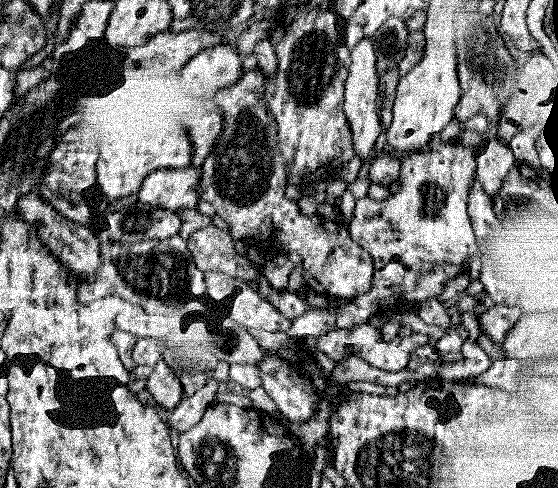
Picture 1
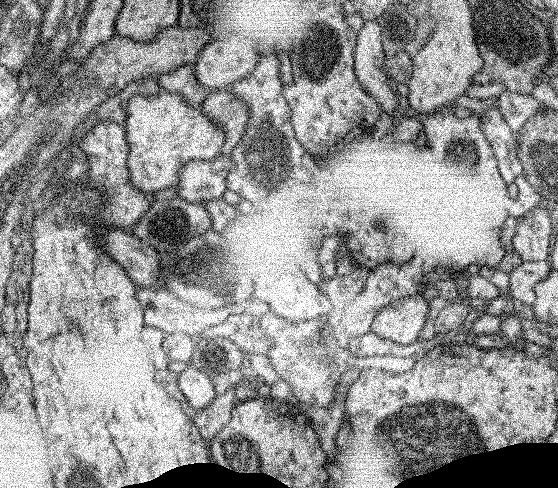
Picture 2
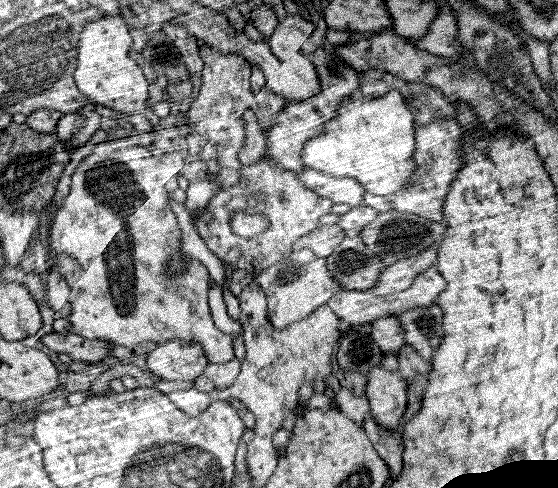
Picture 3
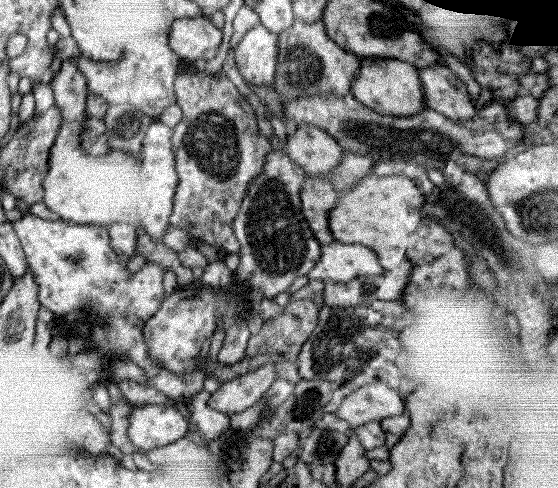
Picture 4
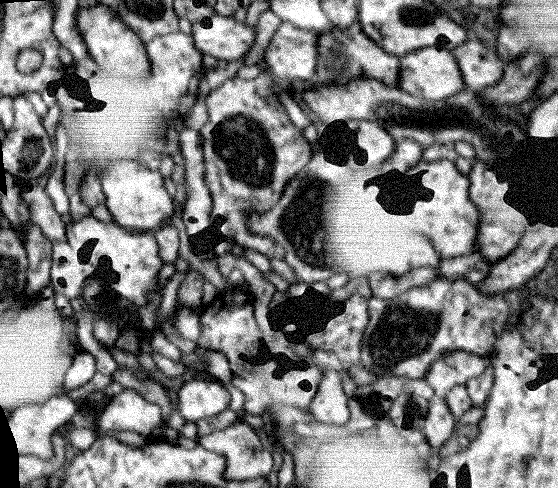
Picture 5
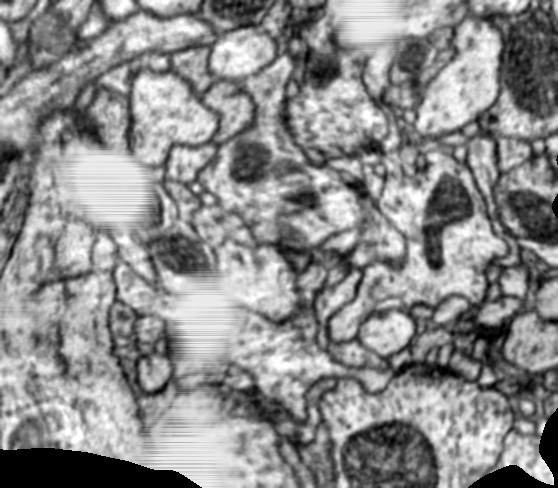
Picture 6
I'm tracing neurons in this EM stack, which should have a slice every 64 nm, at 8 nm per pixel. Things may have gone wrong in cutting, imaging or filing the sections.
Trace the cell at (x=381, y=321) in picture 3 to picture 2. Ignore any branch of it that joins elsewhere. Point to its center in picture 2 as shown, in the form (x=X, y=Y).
(x=180, y=347)

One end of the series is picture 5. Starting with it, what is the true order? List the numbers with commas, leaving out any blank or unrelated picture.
5, 4, 1, 2, 6, 3

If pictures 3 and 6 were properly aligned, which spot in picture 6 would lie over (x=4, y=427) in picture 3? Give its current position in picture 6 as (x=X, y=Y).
(x=542, y=411)

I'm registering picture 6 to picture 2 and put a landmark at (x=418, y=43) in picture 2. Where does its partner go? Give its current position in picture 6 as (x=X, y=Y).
(x=435, y=71)

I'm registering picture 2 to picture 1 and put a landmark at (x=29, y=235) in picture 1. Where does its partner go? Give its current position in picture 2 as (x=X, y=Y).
(x=69, y=240)

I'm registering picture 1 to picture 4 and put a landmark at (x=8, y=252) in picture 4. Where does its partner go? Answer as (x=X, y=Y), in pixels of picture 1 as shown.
(x=495, y=185)

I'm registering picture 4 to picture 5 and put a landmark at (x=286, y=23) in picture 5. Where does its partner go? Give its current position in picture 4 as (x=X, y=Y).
(x=260, y=28)

